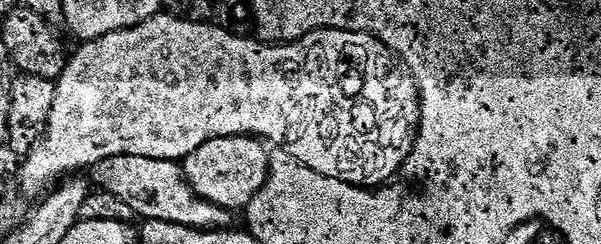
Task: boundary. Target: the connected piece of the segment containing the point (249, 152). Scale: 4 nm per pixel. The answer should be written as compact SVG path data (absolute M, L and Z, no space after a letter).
M229 135L223 139L210 139L204 145L200 145L200 149L196 149L192 154L186 156L184 160L186 179L194 192L202 199L209 200L210 203L227 209L245 208L246 204L251 203L254 199L254 194L262 190L267 177L270 176L271 152L266 151L266 147L267 144L263 140L248 135Z

